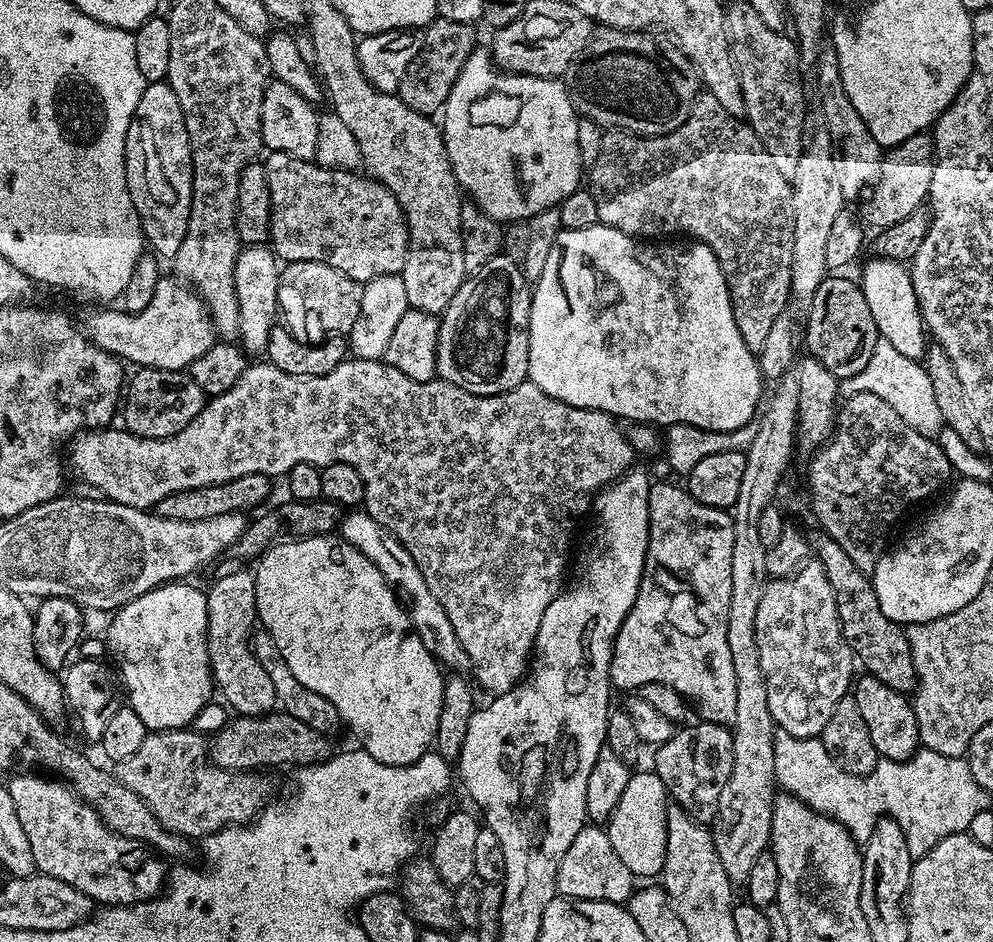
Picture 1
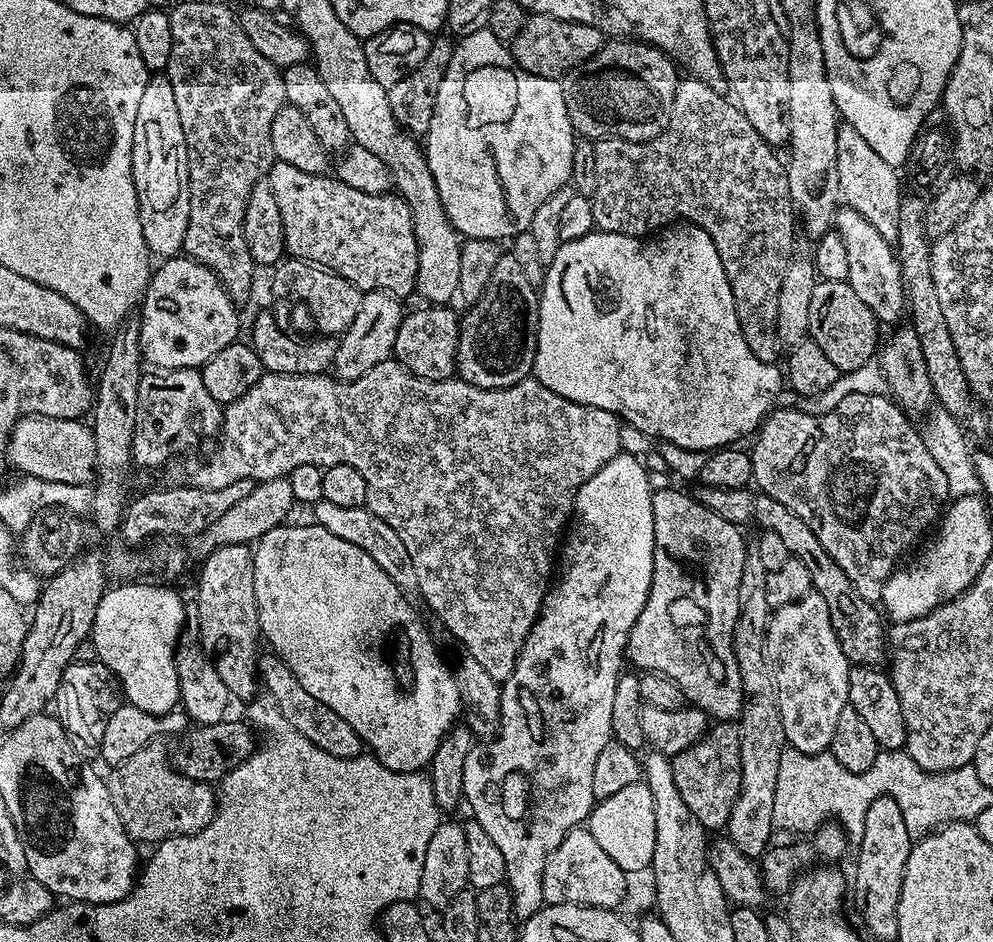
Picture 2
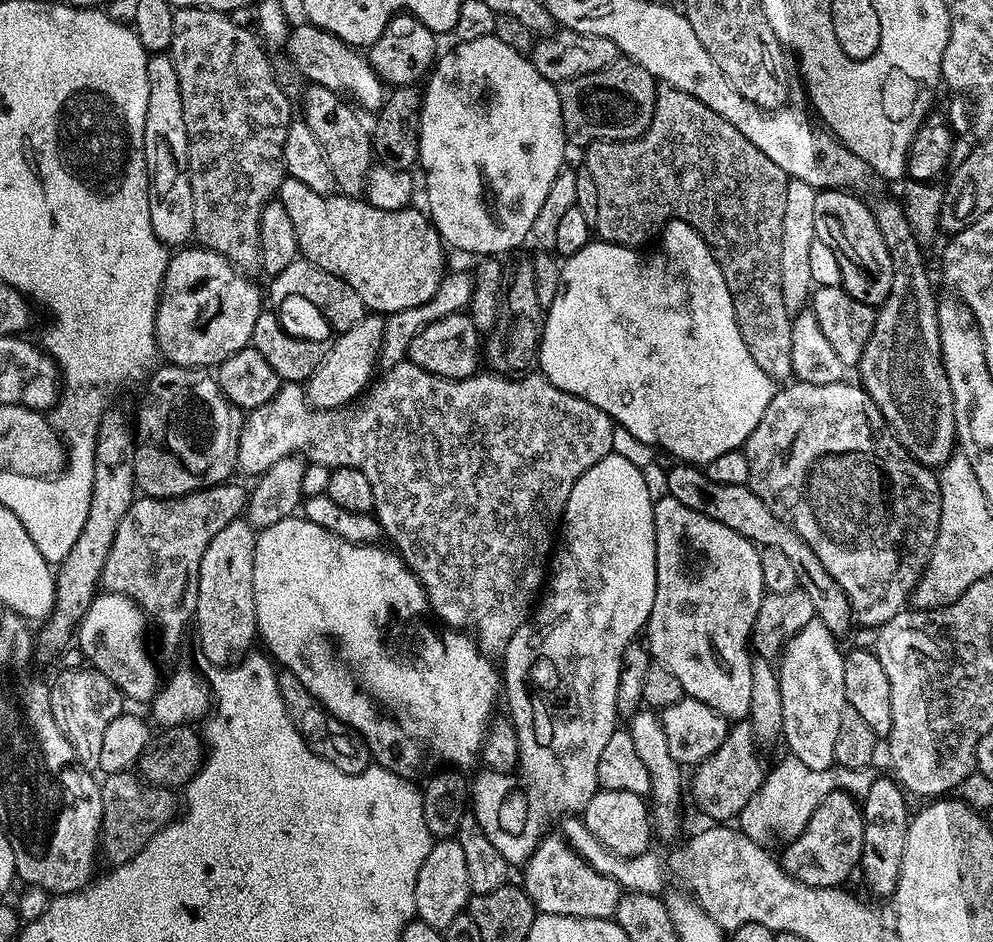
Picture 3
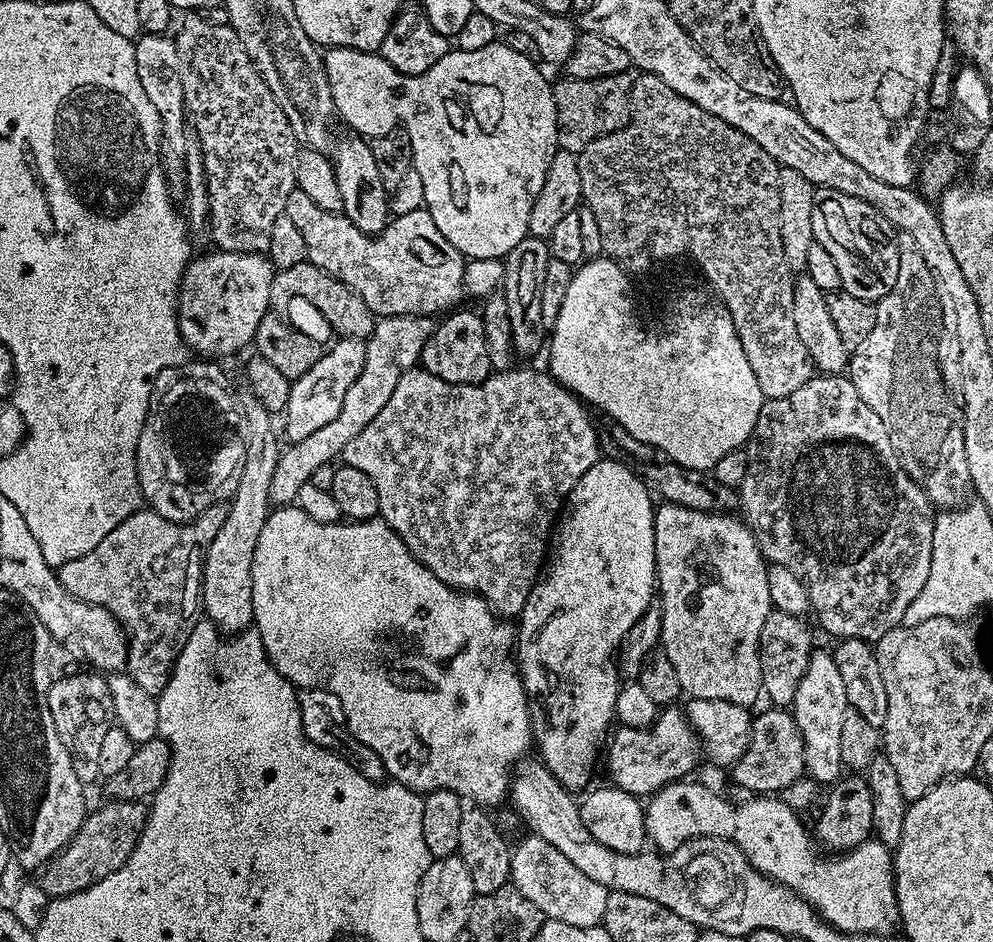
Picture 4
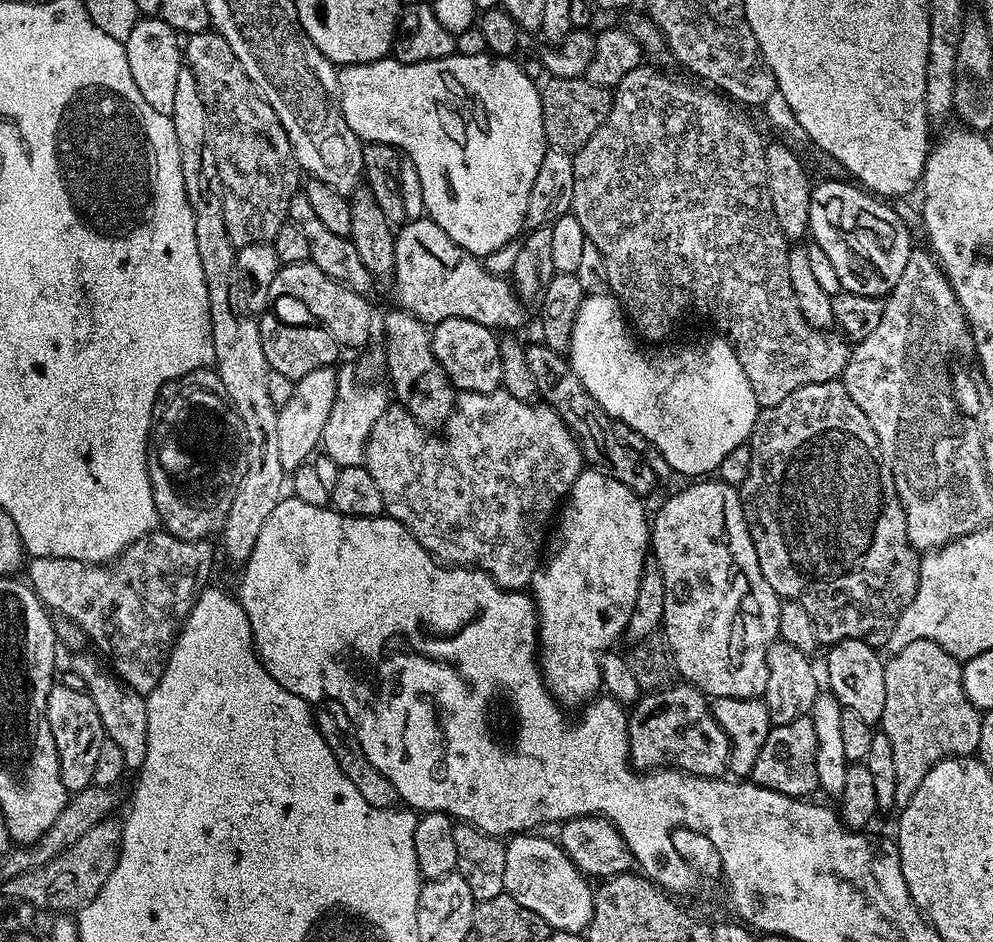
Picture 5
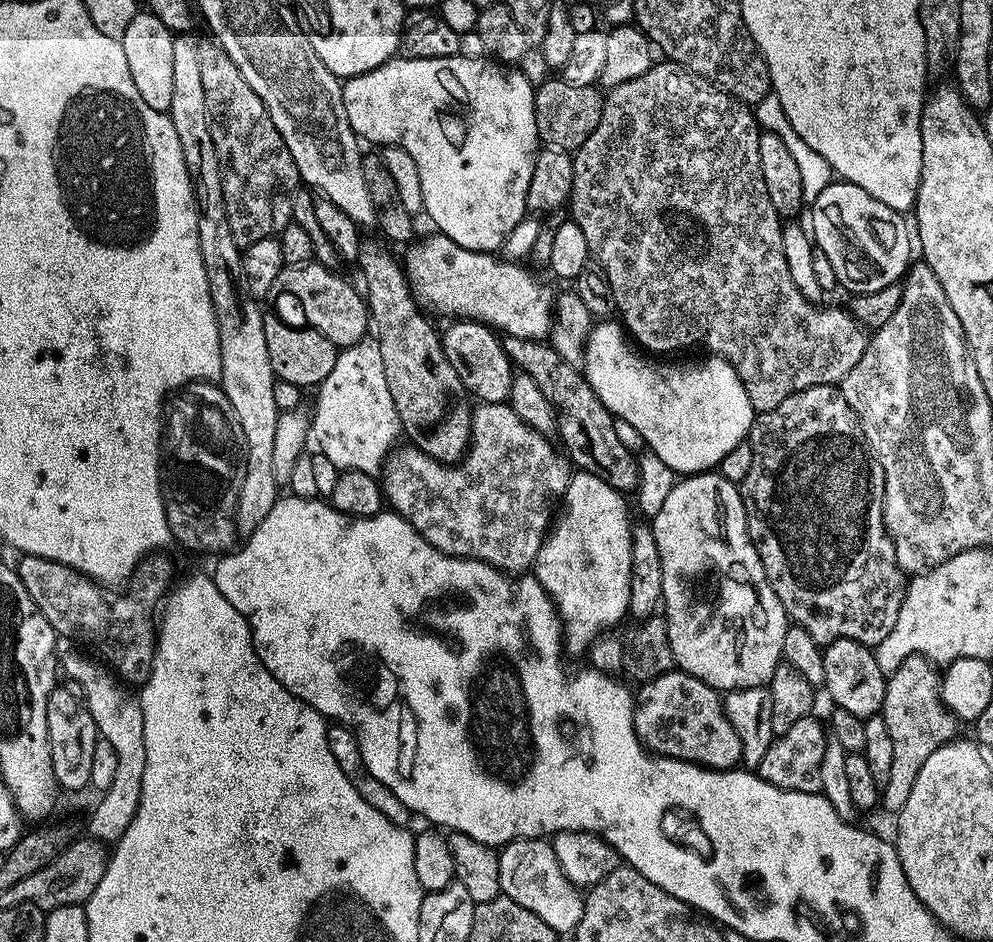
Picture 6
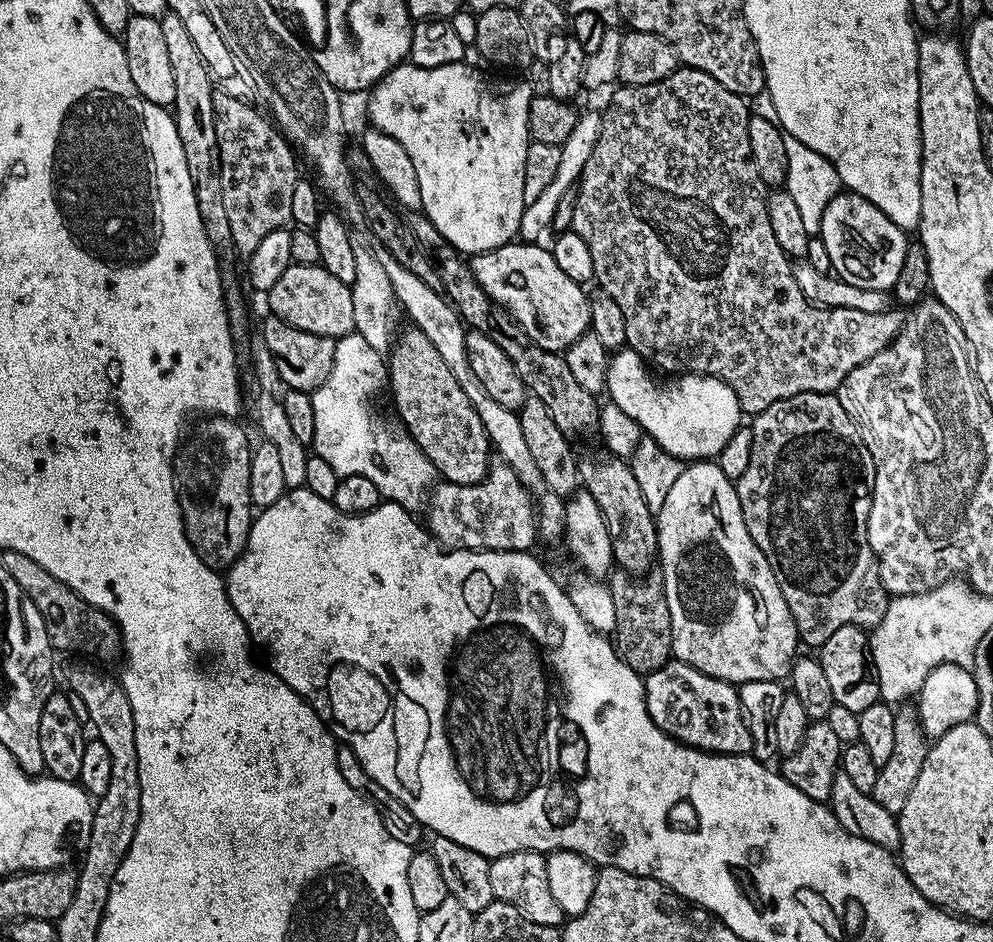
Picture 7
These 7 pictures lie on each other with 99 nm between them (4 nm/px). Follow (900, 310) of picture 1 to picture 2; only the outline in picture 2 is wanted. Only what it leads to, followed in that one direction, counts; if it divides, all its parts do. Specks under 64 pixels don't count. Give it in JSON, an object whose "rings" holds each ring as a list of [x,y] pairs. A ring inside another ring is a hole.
{"rings":[[[847,206],[837,207],[834,230],[842,242],[846,242],[846,258],[850,265],[848,284],[866,302],[881,325],[895,325],[895,320],[905,315],[906,295],[900,277],[900,261],[896,259],[893,245],[888,244],[886,238],[882,238],[882,234],[878,234],[878,230],[874,230],[866,218],[862,218],[862,214]]]}

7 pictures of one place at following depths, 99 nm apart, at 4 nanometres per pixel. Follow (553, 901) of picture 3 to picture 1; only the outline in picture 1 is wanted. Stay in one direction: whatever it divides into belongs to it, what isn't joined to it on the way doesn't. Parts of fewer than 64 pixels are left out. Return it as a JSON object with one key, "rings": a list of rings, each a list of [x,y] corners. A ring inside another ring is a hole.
{"rings":[[[586,826],[570,842],[570,850],[560,860],[556,875],[556,890],[570,900],[604,900],[627,905],[634,891],[632,871],[618,858],[618,850],[610,846],[608,833],[600,826]]]}

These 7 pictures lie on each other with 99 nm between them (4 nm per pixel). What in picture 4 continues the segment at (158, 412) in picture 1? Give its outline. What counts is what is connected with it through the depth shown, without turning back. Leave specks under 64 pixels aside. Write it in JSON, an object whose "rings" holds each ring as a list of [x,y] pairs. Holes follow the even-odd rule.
{"rings":[[[196,358],[196,361],[194,360],[179,364],[176,368],[162,370],[153,379],[152,393],[150,394],[150,402],[148,403],[148,417],[144,423],[144,429],[138,438],[138,446],[136,447],[136,477],[140,483],[140,494],[143,503],[151,511],[162,514],[162,518],[166,518],[170,522],[178,522],[179,524],[188,524],[192,520],[198,519],[210,506],[231,501],[232,487],[240,479],[240,471],[244,465],[244,455],[246,454],[244,413],[238,400],[236,404],[236,396],[232,393],[232,384],[228,381],[227,374],[216,365],[216,362],[209,362],[204,358]]]}

